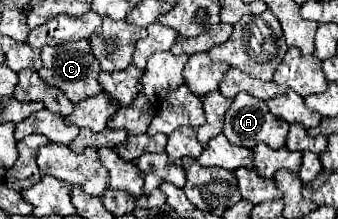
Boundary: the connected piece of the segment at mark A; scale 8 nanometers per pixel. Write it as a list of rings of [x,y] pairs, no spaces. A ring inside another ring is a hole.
[[[239,92],[225,114],[223,134],[231,144],[237,144],[237,146],[255,148],[255,144],[265,142],[271,148],[283,148],[287,132],[289,132],[289,124],[285,120],[277,120],[277,116],[271,116],[265,100],[255,100],[247,92]]]

